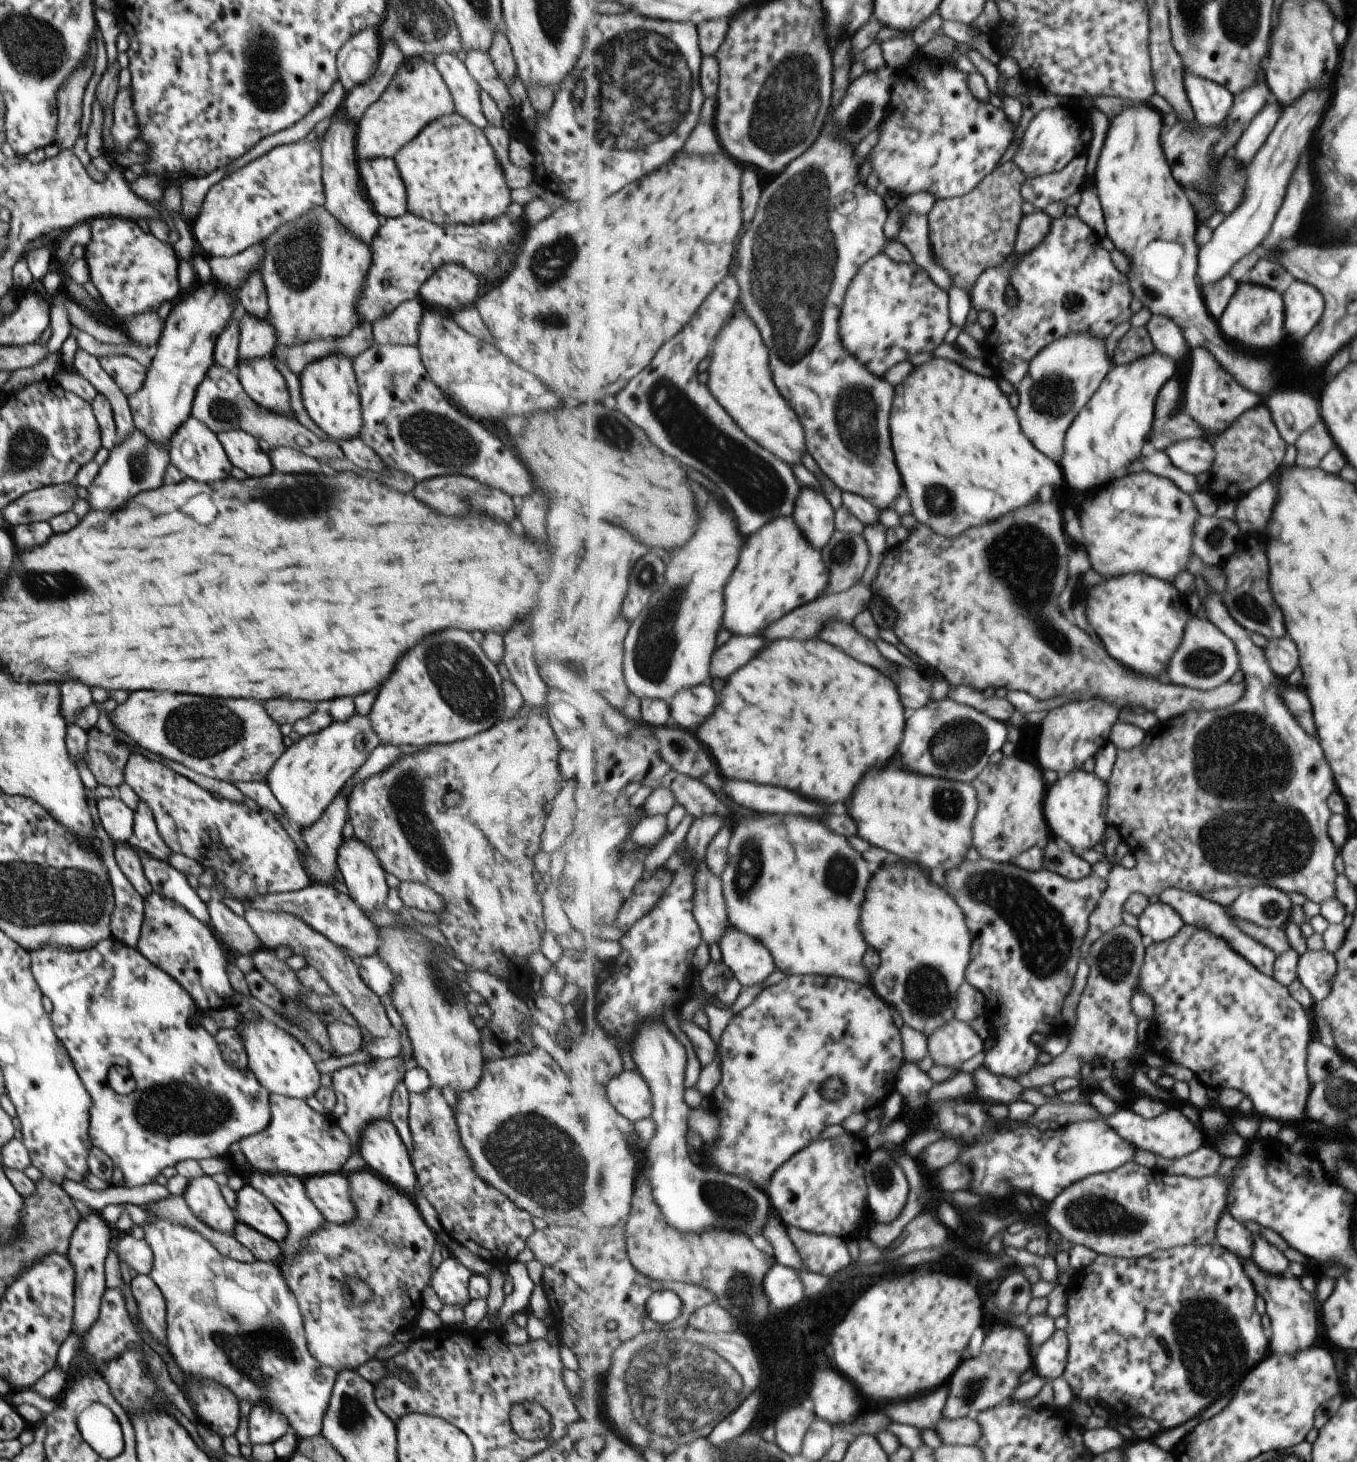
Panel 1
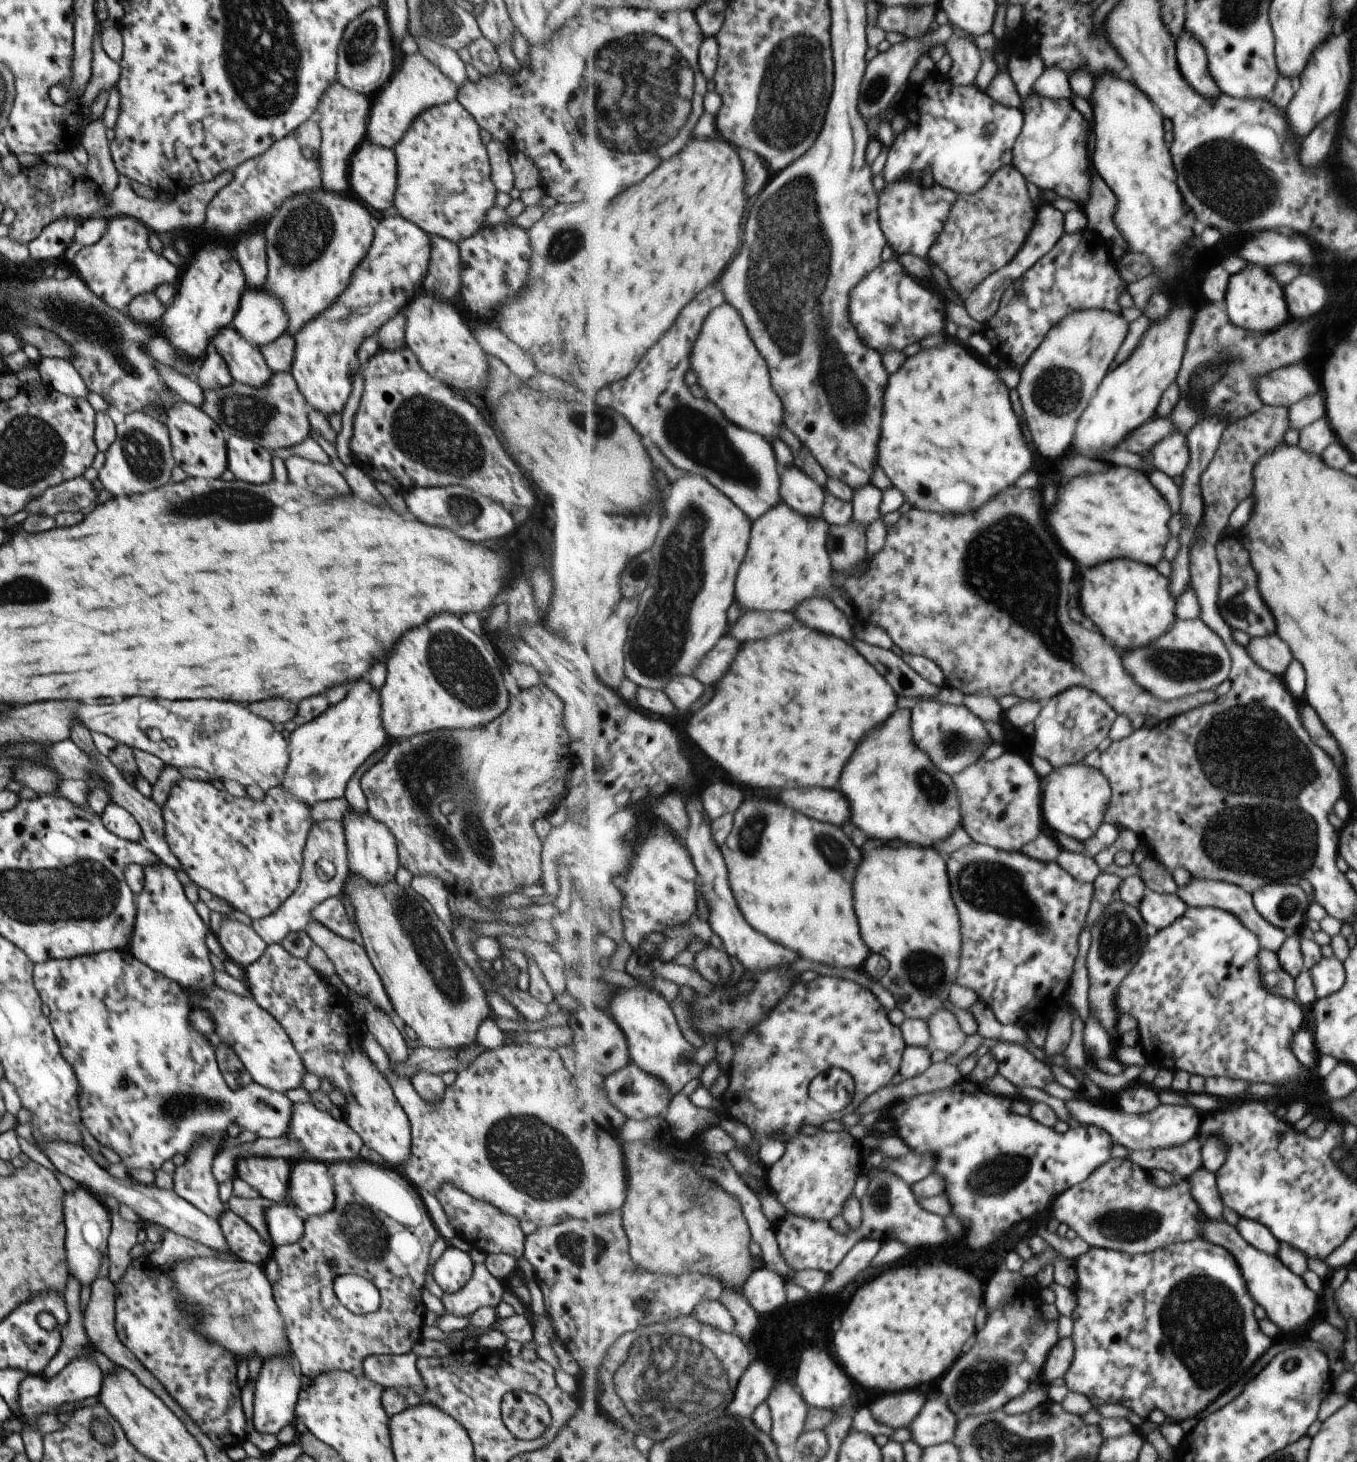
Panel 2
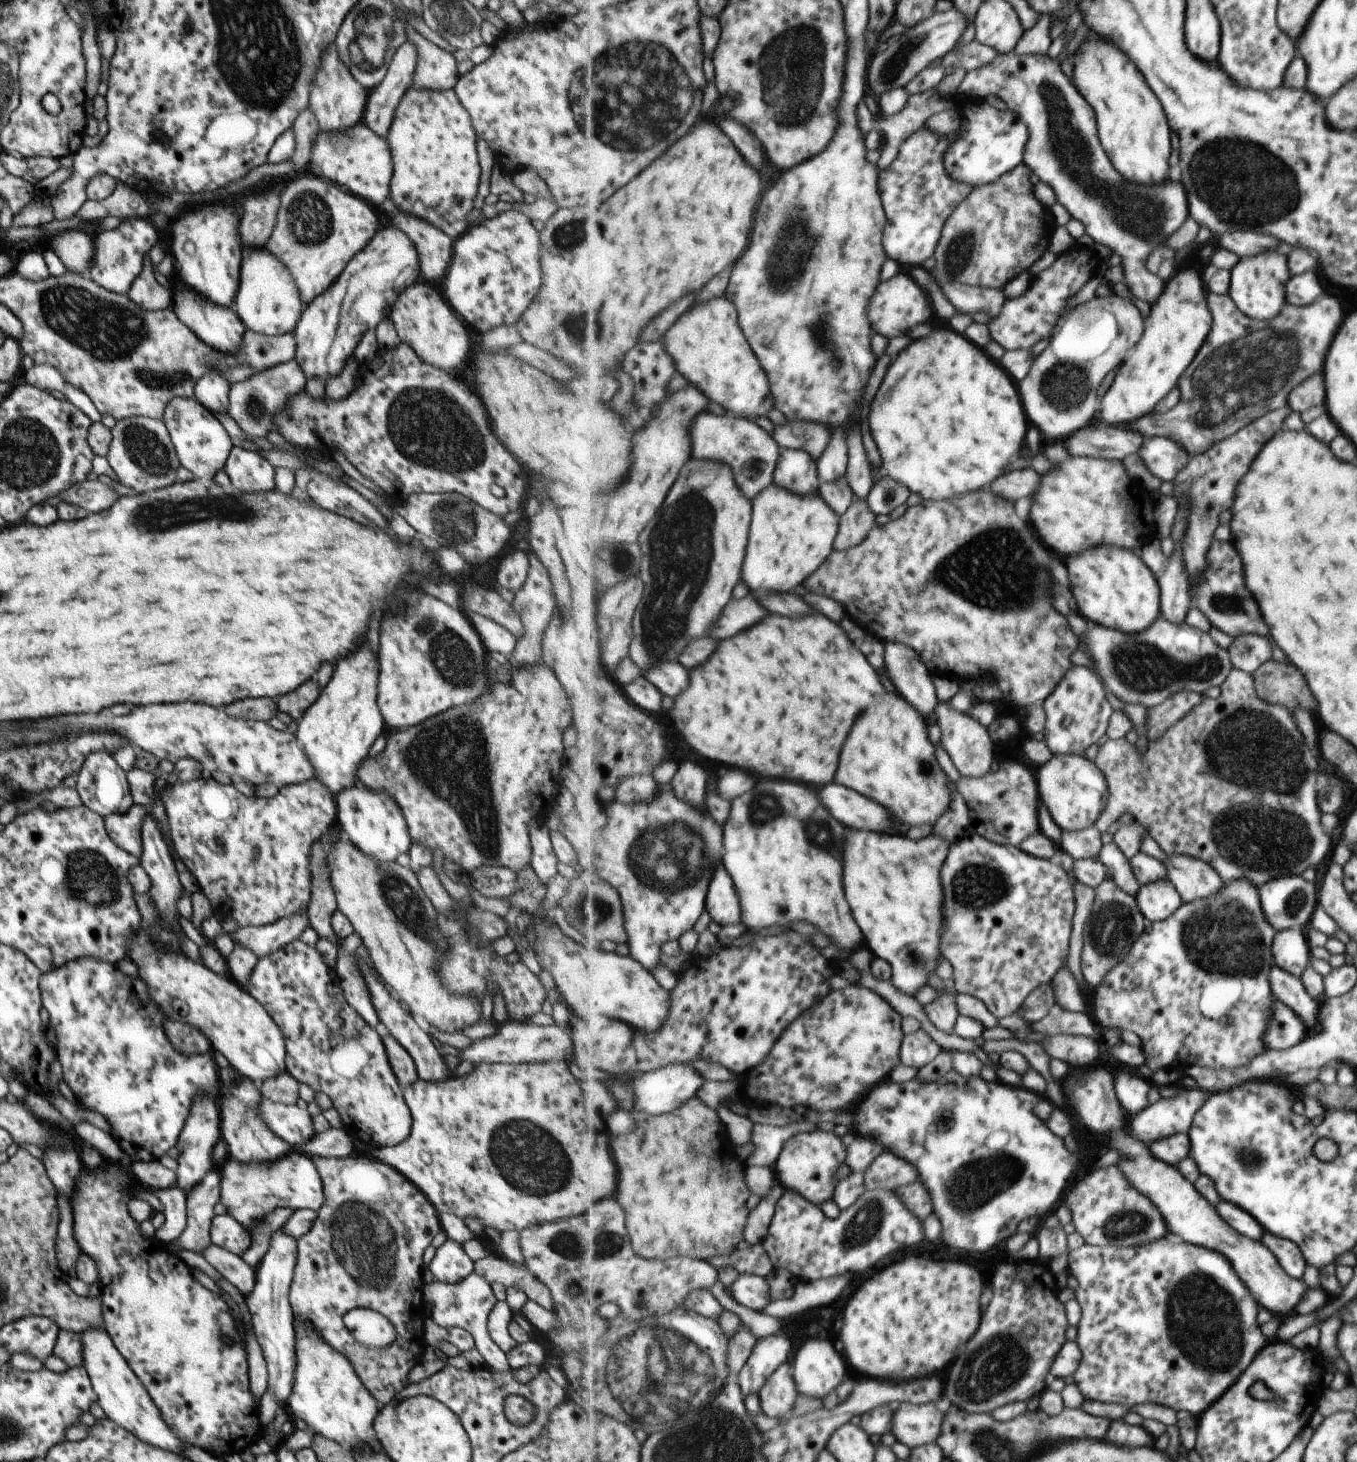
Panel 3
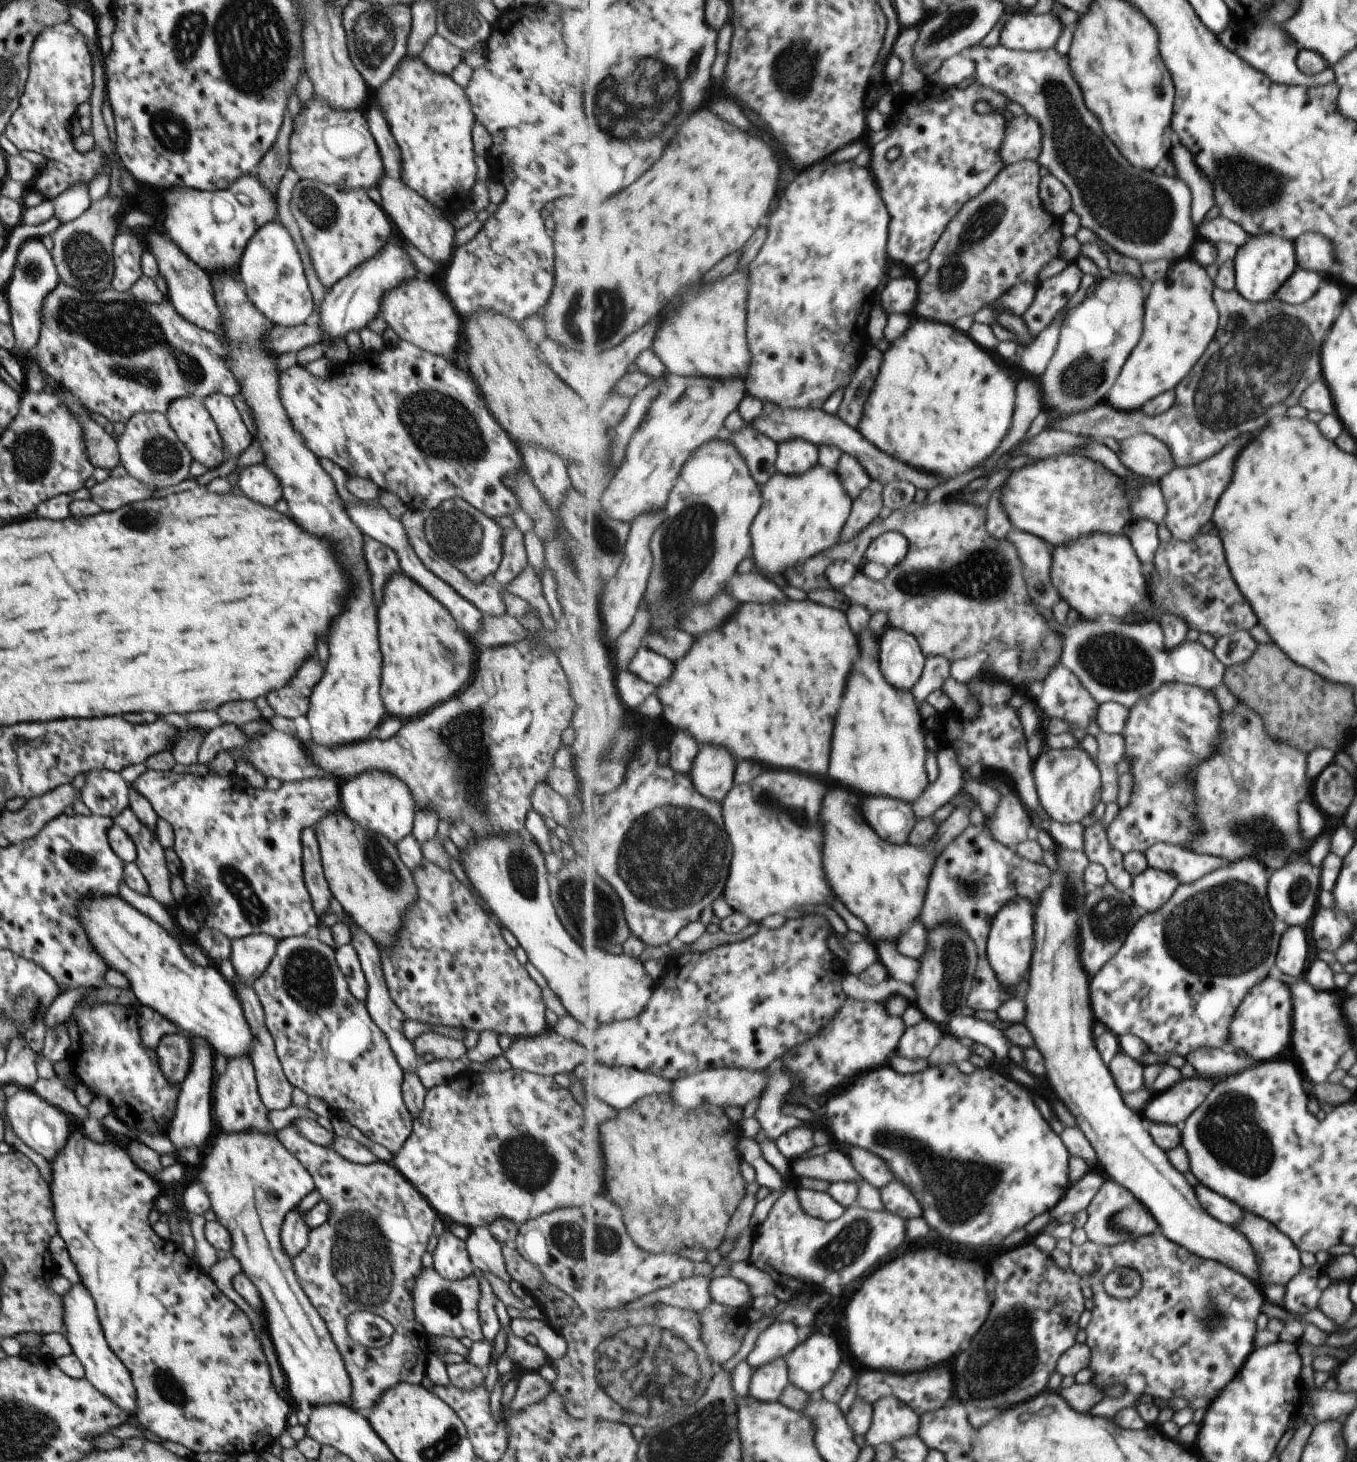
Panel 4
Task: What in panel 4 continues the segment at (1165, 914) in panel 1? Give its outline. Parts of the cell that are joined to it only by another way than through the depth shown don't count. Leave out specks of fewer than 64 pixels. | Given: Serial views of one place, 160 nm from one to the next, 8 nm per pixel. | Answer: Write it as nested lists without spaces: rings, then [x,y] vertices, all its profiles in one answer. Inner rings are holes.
[[[1149,867],[1134,876],[1131,895],[1140,907],[1152,913],[1167,905],[1181,883],[1176,874]]]

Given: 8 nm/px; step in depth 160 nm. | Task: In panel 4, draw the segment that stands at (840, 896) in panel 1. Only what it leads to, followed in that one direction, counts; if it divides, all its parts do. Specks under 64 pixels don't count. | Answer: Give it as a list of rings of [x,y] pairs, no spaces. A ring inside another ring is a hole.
[[[765,770],[753,782],[737,784],[722,802],[724,821],[735,846],[735,858],[723,896],[735,911],[745,914],[752,922],[760,923],[771,914],[784,915],[805,904],[825,904],[835,896],[823,868],[823,820],[821,806],[827,786],[795,770]]]

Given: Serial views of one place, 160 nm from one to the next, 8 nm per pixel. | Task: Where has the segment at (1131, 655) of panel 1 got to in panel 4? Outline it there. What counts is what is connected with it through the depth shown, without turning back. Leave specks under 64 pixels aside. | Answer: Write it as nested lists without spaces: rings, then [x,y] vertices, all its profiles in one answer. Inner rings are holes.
[[[1089,534],[1063,546],[1052,553],[1051,578],[1059,594],[1080,618],[1094,621],[1099,618],[1117,618],[1129,622],[1133,610],[1141,602],[1151,602],[1148,593],[1149,578],[1141,570],[1132,540],[1127,534]]]

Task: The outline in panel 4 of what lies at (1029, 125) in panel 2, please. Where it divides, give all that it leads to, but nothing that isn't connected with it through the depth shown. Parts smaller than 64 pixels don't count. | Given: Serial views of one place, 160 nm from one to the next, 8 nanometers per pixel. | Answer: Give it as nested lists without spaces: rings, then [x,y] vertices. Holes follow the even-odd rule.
[[[999,42],[994,47],[985,47],[980,45],[973,45],[969,47],[966,52],[966,56],[973,59],[976,64],[976,80],[980,85],[987,88],[994,88],[1003,94],[1006,94],[1013,102],[1019,103],[1027,112],[1027,115],[1035,116],[1041,121],[1042,129],[1044,130],[1044,141],[1042,146],[1042,153],[1038,160],[1041,166],[1047,168],[1049,172],[1053,173],[1072,194],[1072,209],[1081,217],[1082,226],[1094,230],[1098,234],[1099,243],[1108,242],[1114,250],[1117,252],[1136,259],[1139,264],[1157,258],[1165,258],[1167,260],[1179,260],[1183,256],[1187,256],[1189,252],[1193,252],[1195,242],[1200,238],[1199,232],[1196,229],[1192,217],[1192,202],[1193,195],[1186,182],[1177,178],[1174,174],[1161,174],[1157,170],[1139,170],[1135,166],[1129,164],[1129,160],[1119,152],[1119,148],[1105,136],[1103,128],[1101,128],[1101,121],[1095,118],[1095,114],[1089,110],[1086,105],[1086,100],[1079,86],[1078,80],[1074,77],[1073,71],[1071,70],[1068,56],[1059,54],[1059,51],[1055,49],[1049,49],[1046,51],[1018,51],[1007,48],[1003,43]]]

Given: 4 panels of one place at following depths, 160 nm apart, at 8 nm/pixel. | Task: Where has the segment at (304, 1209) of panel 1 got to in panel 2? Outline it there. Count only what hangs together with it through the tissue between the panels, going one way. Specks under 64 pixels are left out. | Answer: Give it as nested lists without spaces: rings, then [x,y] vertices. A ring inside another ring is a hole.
[[[237,1158],[235,1162],[236,1177],[247,1182],[258,1196],[273,1202],[274,1204],[287,1205],[293,1208],[293,1202],[289,1202],[289,1170],[291,1163],[283,1158]]]

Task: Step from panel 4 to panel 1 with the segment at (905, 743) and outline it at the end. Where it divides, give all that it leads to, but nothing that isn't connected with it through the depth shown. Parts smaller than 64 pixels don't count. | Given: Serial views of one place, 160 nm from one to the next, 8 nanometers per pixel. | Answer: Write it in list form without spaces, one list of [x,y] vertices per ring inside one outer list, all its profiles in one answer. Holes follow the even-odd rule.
[[[899,753],[893,766],[887,766],[885,770],[869,770],[869,778],[861,782],[861,790],[853,794],[853,798],[847,802],[847,808],[859,826],[861,838],[873,846],[897,854],[903,860],[915,860],[933,872],[945,874],[969,857],[974,844],[973,825],[980,806],[978,798],[976,788],[971,783],[908,771]]]

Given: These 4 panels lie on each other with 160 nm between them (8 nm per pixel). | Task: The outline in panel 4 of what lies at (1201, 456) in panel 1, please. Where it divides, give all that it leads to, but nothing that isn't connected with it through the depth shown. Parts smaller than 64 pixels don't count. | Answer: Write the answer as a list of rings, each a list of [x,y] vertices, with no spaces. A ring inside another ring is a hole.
[[[1141,432],[1118,443],[1121,462],[1136,475],[1159,481],[1176,468],[1171,448],[1156,435]]]

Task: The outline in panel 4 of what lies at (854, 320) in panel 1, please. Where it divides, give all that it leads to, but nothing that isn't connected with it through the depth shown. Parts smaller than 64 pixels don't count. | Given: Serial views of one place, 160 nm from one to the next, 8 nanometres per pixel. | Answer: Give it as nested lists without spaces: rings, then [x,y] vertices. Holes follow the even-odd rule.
[[[915,277],[893,278],[887,284],[885,292],[881,294],[885,310],[907,314],[911,312],[911,308],[915,308],[920,296],[920,283],[913,278]]]

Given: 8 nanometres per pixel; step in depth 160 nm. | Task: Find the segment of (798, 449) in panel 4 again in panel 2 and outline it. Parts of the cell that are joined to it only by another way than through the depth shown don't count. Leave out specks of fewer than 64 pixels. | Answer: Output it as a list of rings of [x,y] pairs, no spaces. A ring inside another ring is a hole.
[[[797,466],[781,469],[781,497],[799,514],[809,518],[823,518],[826,492],[811,476]]]

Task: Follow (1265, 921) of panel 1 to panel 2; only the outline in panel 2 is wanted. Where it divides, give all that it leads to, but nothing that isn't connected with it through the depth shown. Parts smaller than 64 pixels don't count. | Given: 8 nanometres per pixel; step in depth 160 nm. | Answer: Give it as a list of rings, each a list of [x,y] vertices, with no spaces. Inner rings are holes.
[[[1274,883],[1257,888],[1251,894],[1251,904],[1261,918],[1289,937],[1295,935],[1307,910],[1307,896],[1301,894],[1299,886]]]

